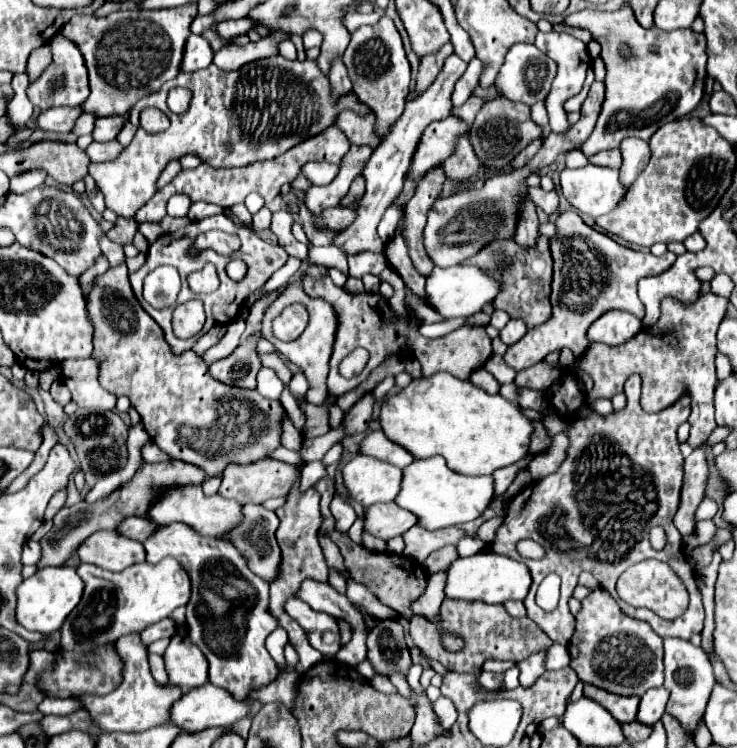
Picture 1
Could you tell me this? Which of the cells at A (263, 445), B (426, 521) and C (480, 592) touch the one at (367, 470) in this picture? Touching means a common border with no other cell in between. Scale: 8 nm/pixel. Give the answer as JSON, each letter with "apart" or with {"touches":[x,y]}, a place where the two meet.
{"A":"apart","B":{"touches":[399,485]},"C":"apart"}

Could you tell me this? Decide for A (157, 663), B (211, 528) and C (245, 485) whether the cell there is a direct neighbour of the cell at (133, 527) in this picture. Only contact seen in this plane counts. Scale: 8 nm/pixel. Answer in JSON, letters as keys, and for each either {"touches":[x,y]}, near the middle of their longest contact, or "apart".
{"A":"apart","B":{"touches":[153,520]},"C":"apart"}

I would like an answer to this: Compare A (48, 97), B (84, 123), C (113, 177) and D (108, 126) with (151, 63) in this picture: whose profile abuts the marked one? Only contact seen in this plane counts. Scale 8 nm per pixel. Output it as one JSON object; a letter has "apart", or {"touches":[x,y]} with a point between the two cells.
{"A":{"touches":[77,45]},"B":{"touches":[88,113]},"C":{"touches":[153,91]},"D":{"touches":[110,115]}}

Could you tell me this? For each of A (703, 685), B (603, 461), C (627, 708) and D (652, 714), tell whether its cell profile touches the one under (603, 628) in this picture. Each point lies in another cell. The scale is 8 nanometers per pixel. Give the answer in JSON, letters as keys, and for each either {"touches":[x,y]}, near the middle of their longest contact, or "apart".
{"A":{"touches":[662,662]},"B":{"touches":[631,615]},"C":{"touches":[610,691]},"D":{"touches":[650,689]}}

